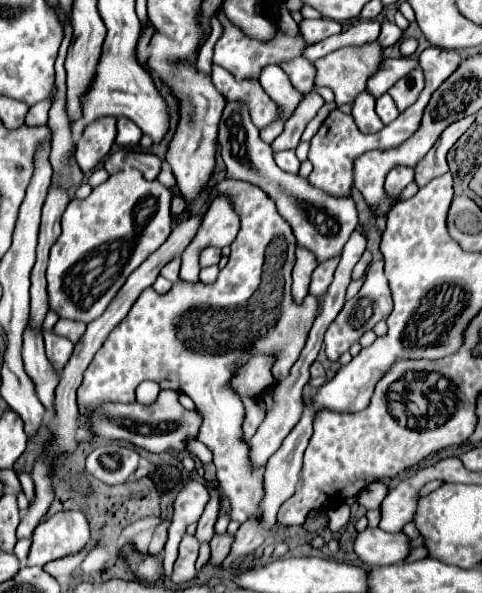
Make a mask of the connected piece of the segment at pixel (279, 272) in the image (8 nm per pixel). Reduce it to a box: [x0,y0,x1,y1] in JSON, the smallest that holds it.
[77,180,319,522]

